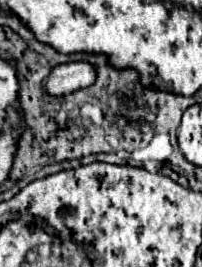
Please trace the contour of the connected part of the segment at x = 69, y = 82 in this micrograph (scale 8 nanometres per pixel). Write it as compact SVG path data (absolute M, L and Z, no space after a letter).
M72 61L52 69L46 79L46 91L54 95L72 93L74 89L84 89L96 81L96 67L86 61Z

